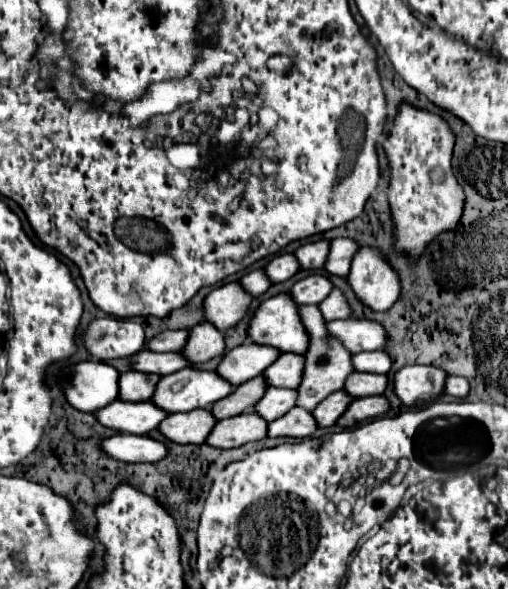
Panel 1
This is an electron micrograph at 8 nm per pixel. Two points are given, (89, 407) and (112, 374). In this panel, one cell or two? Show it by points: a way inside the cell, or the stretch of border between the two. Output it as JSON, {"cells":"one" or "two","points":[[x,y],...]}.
{"cells":"one","points":[[102,390]]}

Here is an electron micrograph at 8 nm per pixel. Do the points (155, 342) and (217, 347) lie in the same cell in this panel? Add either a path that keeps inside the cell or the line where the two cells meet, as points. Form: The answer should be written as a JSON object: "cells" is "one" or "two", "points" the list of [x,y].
{"cells":"two","points":[[182,352],[182,349],[184,349],[186,343],[188,343],[188,337],[190,336],[189,330]]}

